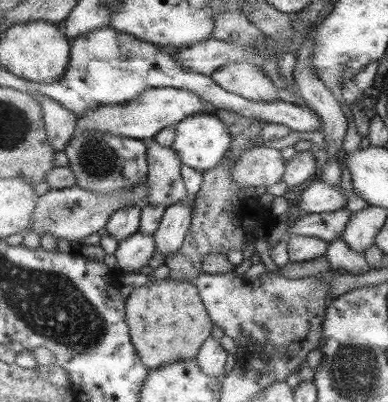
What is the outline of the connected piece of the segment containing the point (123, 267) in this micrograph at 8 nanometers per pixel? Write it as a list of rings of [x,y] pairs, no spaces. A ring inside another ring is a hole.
[[[142,231],[134,233],[132,237],[118,243],[114,253],[119,271],[131,274],[137,273],[138,269],[148,266],[148,261],[156,253],[156,242],[153,235],[144,235]]]

